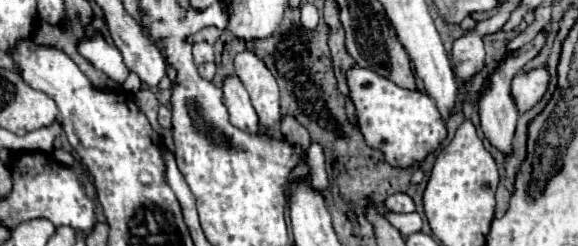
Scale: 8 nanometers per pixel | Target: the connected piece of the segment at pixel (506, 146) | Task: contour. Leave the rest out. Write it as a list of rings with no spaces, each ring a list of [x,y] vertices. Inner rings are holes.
[[[542,30],[536,34],[536,38],[526,44],[522,50],[518,50],[514,56],[510,56],[508,60],[502,60],[498,64],[498,70],[492,74],[492,86],[482,94],[480,102],[478,102],[478,114],[480,114],[480,122],[482,122],[482,130],[484,130],[484,136],[488,138],[488,142],[498,150],[502,152],[504,156],[510,156],[512,154],[512,140],[514,140],[514,132],[516,132],[516,122],[518,122],[518,108],[512,100],[512,92],[510,92],[510,84],[512,84],[512,76],[516,76],[516,72],[522,72],[522,68],[532,60],[536,58],[544,44],[546,44],[546,38],[548,38],[548,30]]]

